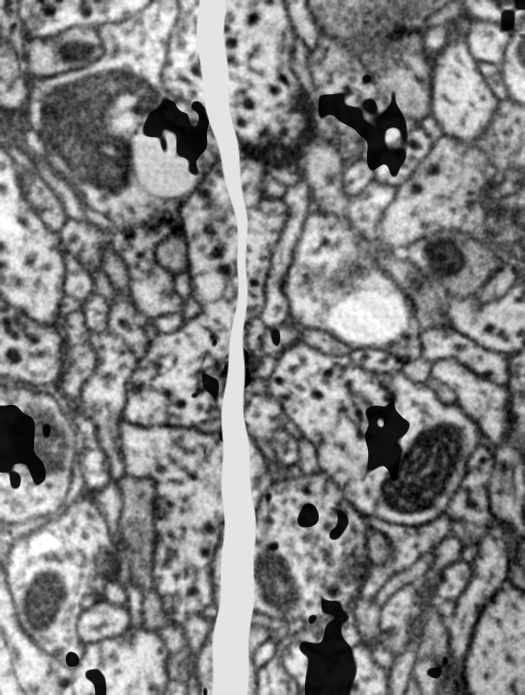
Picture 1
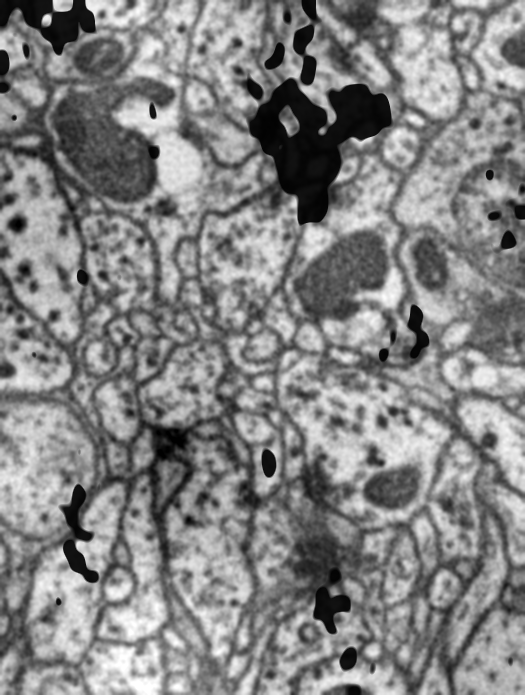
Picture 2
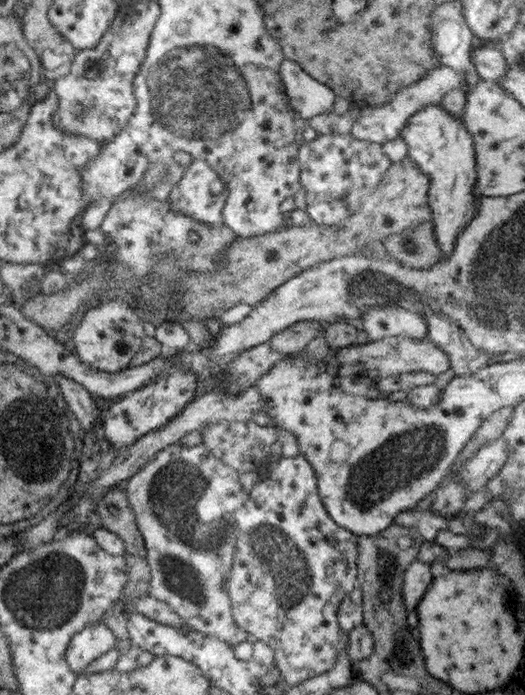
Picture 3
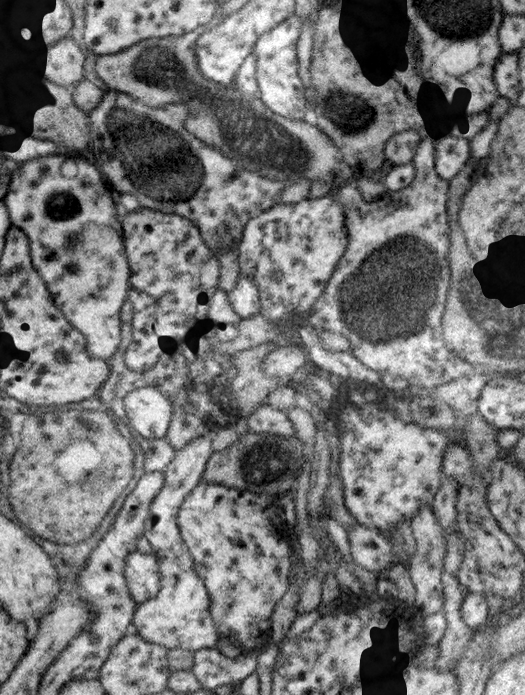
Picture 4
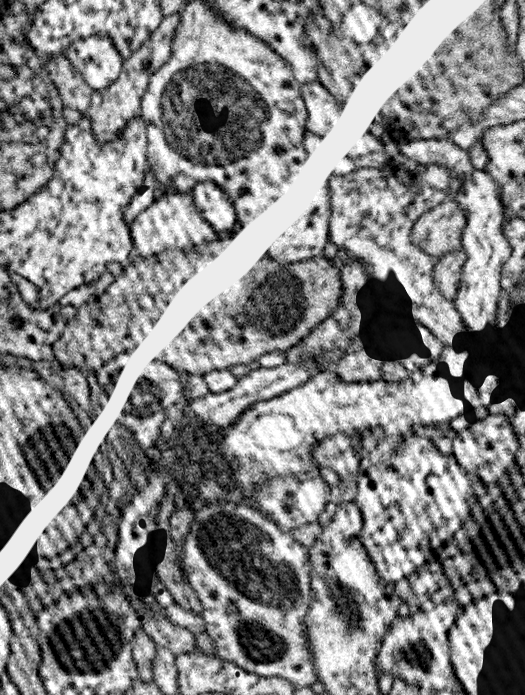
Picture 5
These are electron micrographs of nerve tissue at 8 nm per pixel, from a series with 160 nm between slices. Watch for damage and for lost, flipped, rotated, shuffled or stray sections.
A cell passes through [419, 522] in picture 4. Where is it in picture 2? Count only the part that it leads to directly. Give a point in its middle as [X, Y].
[399, 575]

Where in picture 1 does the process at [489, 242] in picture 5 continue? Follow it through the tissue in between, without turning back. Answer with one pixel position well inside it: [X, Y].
[462, 102]

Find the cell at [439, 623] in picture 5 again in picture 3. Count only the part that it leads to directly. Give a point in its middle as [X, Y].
[416, 579]

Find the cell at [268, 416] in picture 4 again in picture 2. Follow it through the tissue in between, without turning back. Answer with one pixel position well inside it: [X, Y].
[265, 441]

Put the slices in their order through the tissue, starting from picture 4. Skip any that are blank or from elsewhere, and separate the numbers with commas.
4, 2, 1, 3, 5

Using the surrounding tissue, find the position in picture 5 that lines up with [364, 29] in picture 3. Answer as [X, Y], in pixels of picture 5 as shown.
[376, 51]

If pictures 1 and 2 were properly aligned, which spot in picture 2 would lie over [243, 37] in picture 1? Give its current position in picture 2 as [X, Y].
[229, 38]

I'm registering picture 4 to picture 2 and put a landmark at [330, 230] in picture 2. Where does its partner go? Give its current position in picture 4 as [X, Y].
[369, 242]

